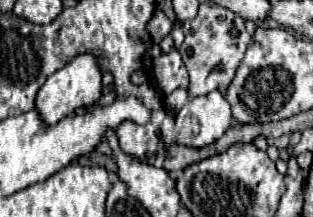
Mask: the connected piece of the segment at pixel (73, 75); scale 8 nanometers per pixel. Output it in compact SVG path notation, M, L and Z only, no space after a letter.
M82 53L46 79L46 83L40 87L36 95L36 109L40 111L40 117L48 125L58 123L62 117L74 113L80 107L98 103L98 99L102 97L102 69L98 63L100 63L100 55Z

